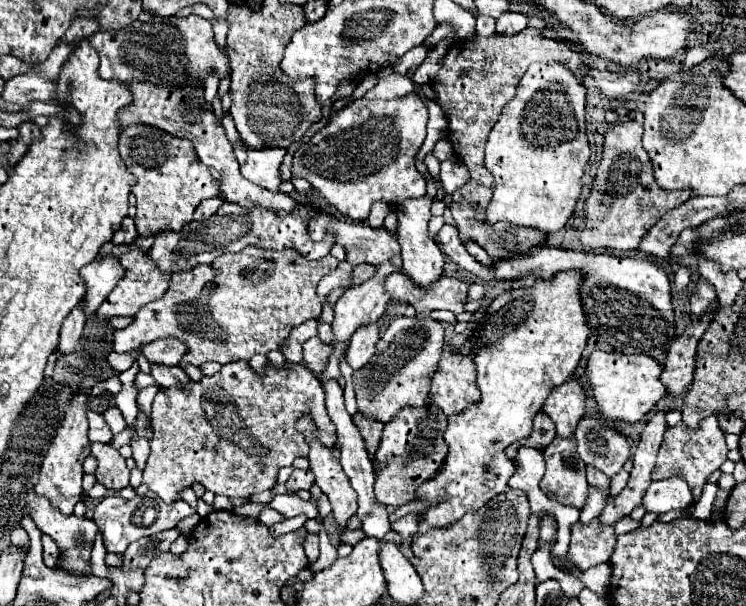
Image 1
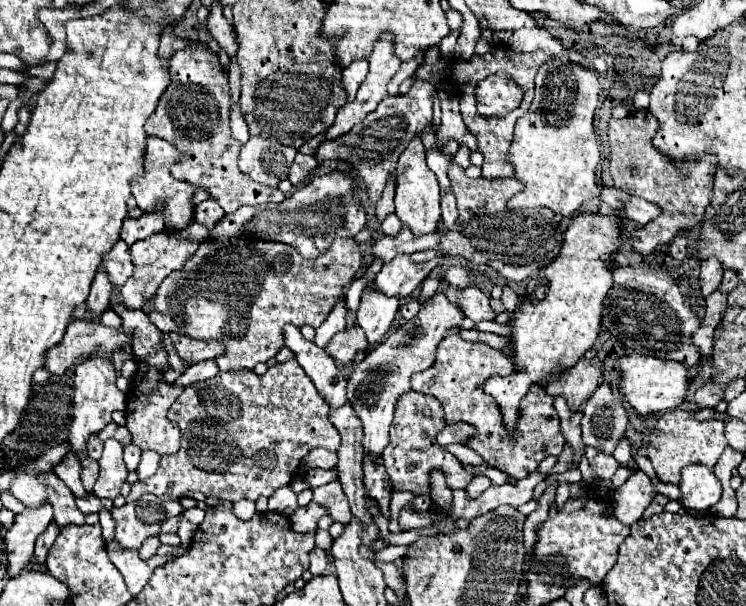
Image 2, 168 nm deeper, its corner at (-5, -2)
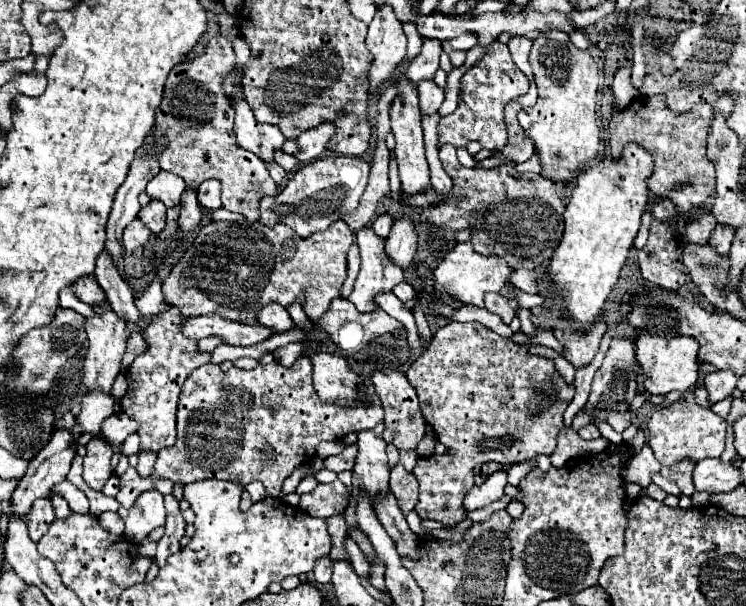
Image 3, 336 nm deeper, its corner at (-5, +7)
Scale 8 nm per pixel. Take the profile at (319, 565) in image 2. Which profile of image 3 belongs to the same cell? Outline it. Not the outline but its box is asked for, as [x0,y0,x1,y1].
[314,556,332,584]

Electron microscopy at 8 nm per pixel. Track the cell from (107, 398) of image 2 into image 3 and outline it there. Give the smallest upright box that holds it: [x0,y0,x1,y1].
[82,304,126,394]

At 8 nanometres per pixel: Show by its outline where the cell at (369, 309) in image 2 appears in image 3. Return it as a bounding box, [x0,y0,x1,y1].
[348,228,404,312]

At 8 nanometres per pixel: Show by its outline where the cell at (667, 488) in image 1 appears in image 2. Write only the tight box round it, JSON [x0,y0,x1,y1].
[682,465,722,511]

